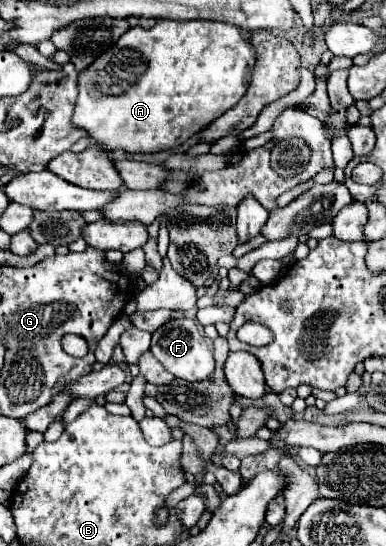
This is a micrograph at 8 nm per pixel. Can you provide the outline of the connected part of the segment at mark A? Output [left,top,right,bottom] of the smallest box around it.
[72,21,256,153]

